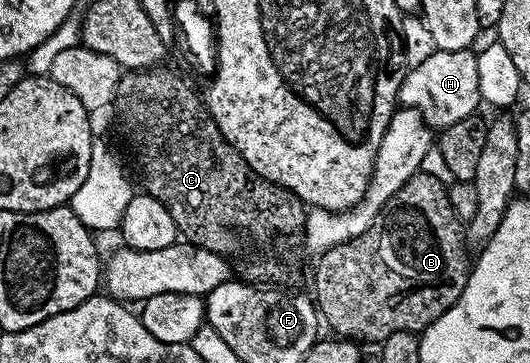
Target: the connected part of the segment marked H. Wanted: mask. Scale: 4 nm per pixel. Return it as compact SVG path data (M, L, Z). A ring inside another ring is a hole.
M468 49L466 51L437 51L432 50L415 68L408 70L403 77L403 84L399 86L398 102L404 107L412 107L420 111L427 126L432 129L442 129L461 121L465 117L476 114L480 106L479 86L477 85L477 61L476 52Z

